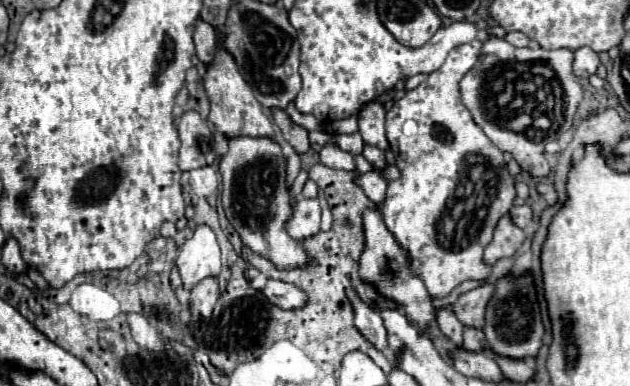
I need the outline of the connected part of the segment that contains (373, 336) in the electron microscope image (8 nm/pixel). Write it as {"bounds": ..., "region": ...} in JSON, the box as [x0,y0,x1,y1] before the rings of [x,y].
{"bounds":[346,288,388,350],"region":[[[348,288],[346,296],[354,308],[354,326],[364,334],[364,338],[372,346],[386,350],[388,340],[386,340],[386,332],[384,332],[384,322],[380,320],[378,312],[368,302],[364,302],[354,288]]]}

